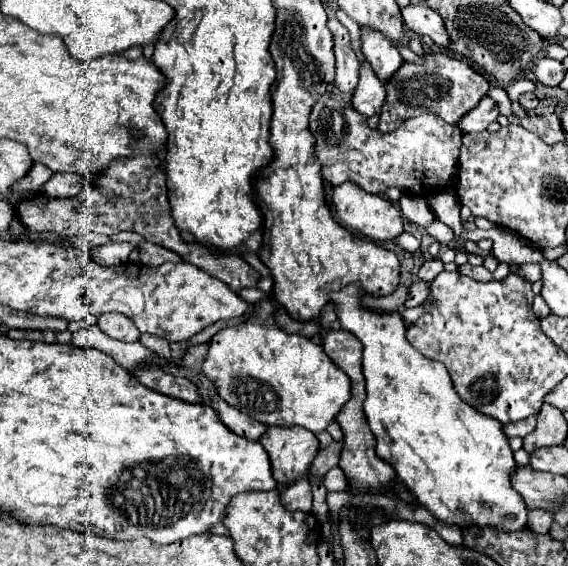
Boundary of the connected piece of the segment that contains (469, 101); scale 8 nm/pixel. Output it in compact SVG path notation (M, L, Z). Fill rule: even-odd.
M426 54L426 64L416 66L410 62L404 62L402 68L386 82L386 104L380 114L380 132L392 132L396 130L404 120L400 118L412 118L416 114L422 114L424 110L430 110L438 116L442 116L448 124L458 124L458 118L466 114L466 110L472 110L478 106L478 102L486 96L490 84L484 76L480 76L472 66L466 62L448 56L448 54Z

